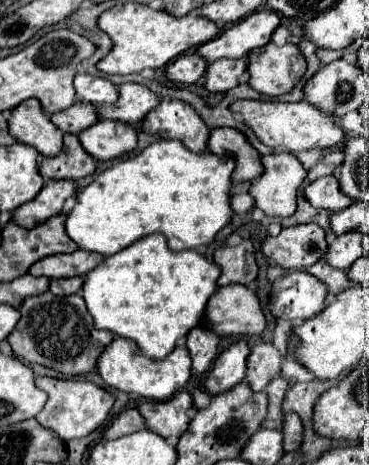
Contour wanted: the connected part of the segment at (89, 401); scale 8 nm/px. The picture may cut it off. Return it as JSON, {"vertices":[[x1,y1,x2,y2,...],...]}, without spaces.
{"vertices":[[36,377,34,383,38,389,42,389,48,395,48,401,46,401,44,409,36,415,36,421,42,427,54,431,62,441,80,439,80,437,90,435,96,427,100,427,104,423,104,419,108,417,108,413,114,405,114,397,108,391,104,391,88,381]]}

